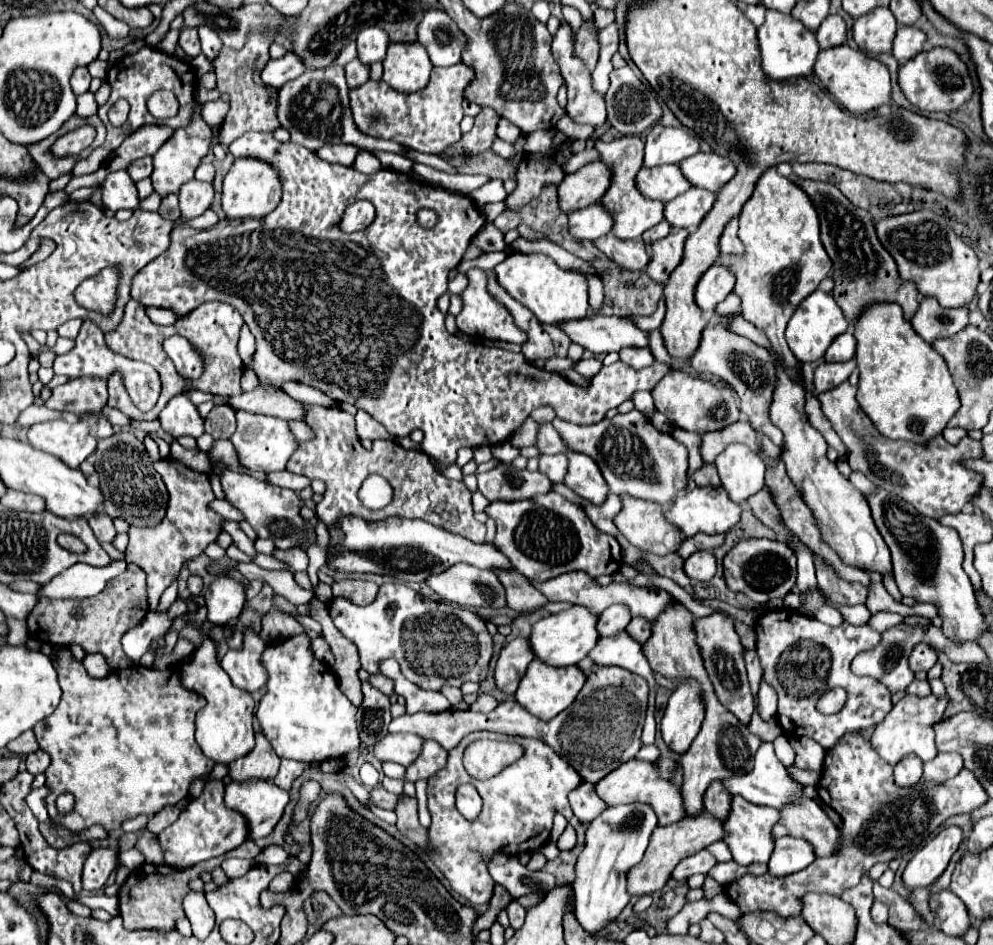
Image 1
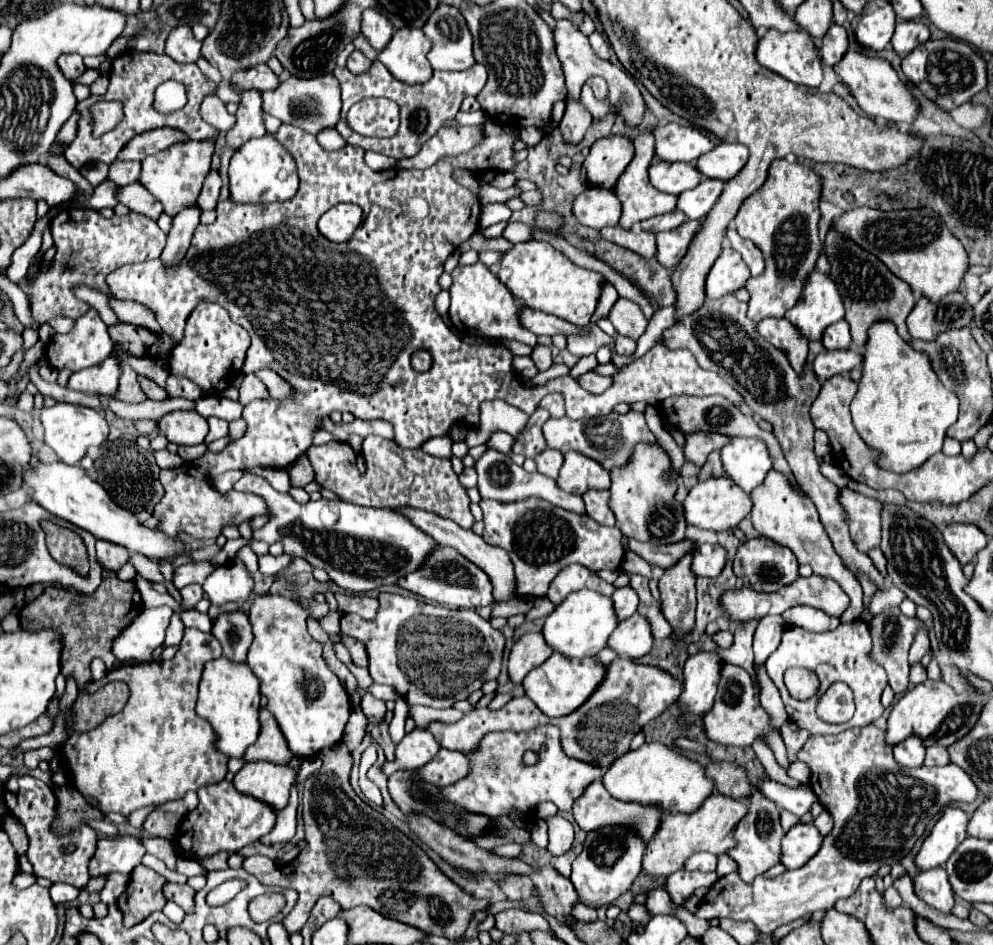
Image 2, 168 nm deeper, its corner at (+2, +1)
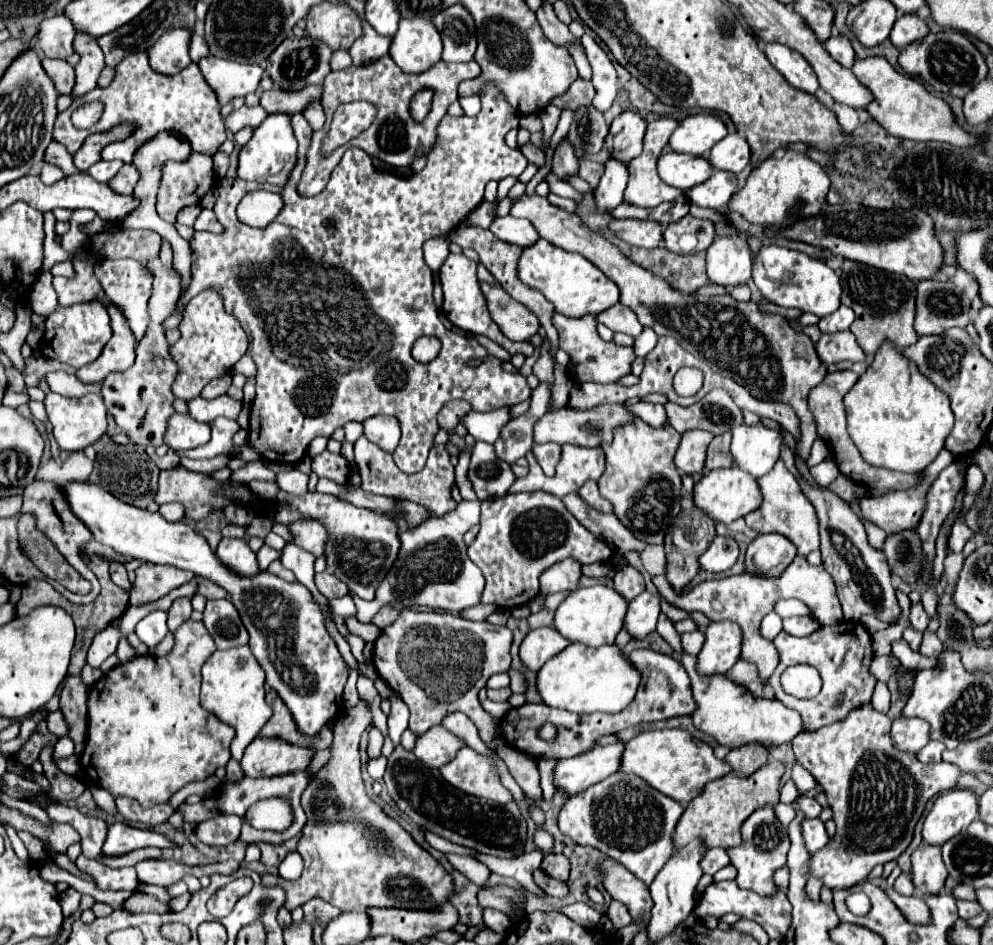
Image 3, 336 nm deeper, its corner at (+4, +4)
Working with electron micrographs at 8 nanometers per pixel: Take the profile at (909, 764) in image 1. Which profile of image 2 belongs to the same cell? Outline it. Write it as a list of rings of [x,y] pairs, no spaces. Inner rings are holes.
[[[909,736],[909,740],[893,746],[893,754],[901,766],[917,768],[925,760],[925,746],[921,744],[921,740],[917,740],[917,736]]]

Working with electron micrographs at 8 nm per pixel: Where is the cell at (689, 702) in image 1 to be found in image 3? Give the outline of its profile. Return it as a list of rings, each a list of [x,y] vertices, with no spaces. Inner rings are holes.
[[[711,623],[705,631],[703,649],[697,655],[697,673],[713,677],[719,671],[729,671],[741,655],[739,627],[735,623]]]

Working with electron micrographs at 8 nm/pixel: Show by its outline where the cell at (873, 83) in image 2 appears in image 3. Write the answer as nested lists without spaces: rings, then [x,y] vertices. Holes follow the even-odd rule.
[[[855,57],[853,75],[873,93],[873,101],[867,105],[867,113],[875,121],[879,121],[887,129],[887,133],[913,141],[947,141],[959,147],[977,143],[977,137],[969,135],[955,123],[953,113],[943,99],[931,95],[913,77],[897,73],[885,57]]]

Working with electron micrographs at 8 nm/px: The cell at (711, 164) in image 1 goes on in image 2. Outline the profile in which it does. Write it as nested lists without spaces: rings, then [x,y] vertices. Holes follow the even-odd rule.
[[[723,142],[697,160],[697,170],[705,178],[731,180],[747,164],[749,150],[743,144]]]

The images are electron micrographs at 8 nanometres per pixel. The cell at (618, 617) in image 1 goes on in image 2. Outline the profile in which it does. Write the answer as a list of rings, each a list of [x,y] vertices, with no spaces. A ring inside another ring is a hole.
[[[623,586],[623,588],[617,588],[613,592],[613,604],[615,604],[615,612],[617,612],[617,618],[619,620],[625,620],[629,618],[635,610],[637,610],[637,604],[639,604],[639,596],[637,592],[631,588],[631,586]]]

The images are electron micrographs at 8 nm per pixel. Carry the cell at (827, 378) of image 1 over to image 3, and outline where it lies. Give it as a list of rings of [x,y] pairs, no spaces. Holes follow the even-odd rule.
[[[851,331],[833,333],[833,335],[821,335],[821,339],[815,345],[817,355],[823,365],[835,365],[841,361],[865,361],[865,353],[855,341],[855,335]]]

